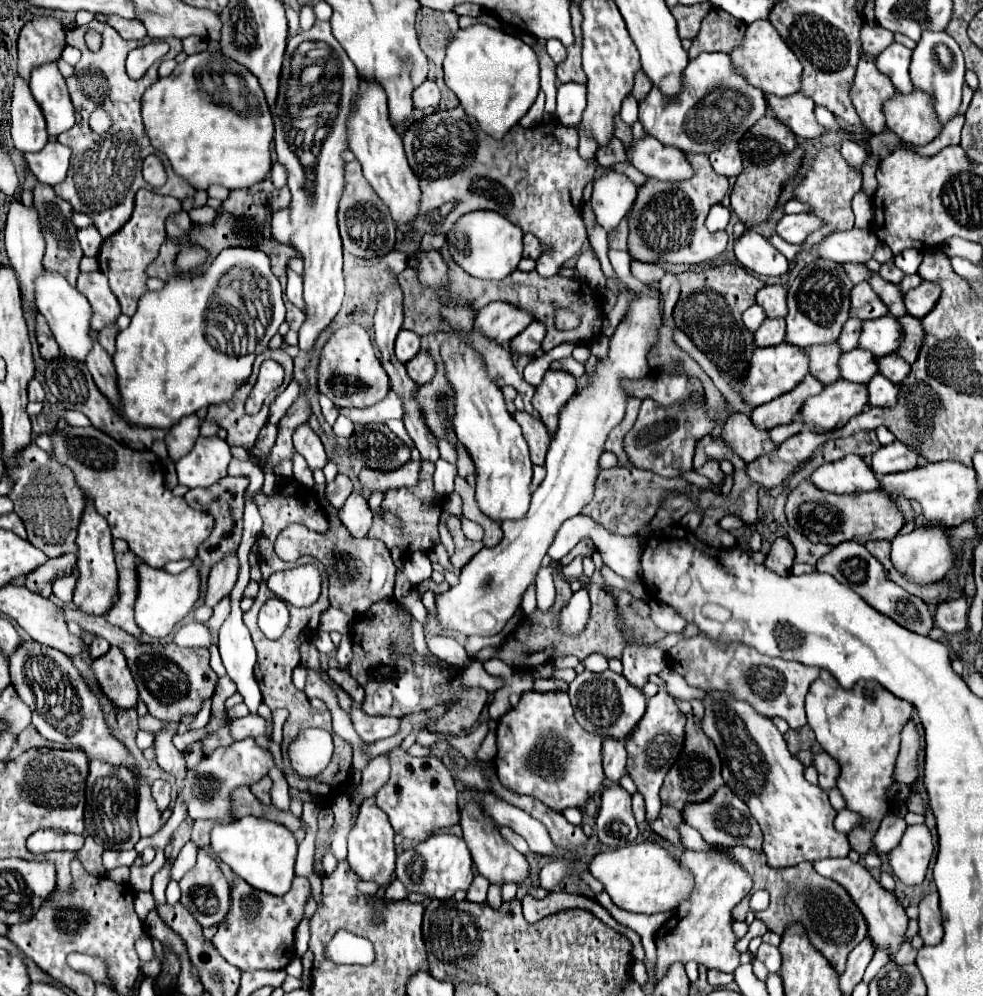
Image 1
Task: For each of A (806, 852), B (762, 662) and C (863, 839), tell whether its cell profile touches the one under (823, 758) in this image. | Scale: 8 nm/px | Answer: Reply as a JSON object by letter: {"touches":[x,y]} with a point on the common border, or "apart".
{"A":{"touches":[822,788]},"B":"apart","C":{"touches":[837,764]}}

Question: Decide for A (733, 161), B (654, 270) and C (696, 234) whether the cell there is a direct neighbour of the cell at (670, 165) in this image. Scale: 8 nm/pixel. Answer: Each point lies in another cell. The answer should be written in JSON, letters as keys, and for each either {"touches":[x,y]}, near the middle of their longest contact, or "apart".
{"A":"apart","B":"apart","C":{"touches":[677,180]}}

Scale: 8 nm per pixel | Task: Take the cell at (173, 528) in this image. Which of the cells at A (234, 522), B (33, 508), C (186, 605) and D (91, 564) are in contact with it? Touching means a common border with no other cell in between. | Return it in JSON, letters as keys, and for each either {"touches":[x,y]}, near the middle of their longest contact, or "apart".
{"A":{"touches":[204,513]},"B":{"touches":[72,473]},"C":{"touches":[151,566]},"D":{"touches":[101,515]}}

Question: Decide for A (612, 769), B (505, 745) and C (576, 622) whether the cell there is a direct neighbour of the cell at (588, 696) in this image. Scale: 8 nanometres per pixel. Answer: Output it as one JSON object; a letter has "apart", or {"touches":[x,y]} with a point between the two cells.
{"A":{"touches":[614,738]},"B":{"touches":[577,720]},"C":"apart"}

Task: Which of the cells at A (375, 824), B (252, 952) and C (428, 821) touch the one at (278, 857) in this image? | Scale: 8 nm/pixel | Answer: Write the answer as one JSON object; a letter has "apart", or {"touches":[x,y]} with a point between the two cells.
{"A":"apart","B":{"touches":[264,890]},"C":"apart"}

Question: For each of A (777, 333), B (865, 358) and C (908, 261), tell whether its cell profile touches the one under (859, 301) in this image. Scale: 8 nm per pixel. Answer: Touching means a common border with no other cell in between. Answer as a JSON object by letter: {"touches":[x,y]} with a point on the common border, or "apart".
{"A":"apart","B":"apart","C":"apart"}

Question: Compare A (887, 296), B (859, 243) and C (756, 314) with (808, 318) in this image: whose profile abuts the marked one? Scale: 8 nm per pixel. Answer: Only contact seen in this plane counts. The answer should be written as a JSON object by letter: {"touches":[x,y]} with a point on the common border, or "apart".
{"A":"apart","B":{"touches":[830,259]},"C":"apart"}

